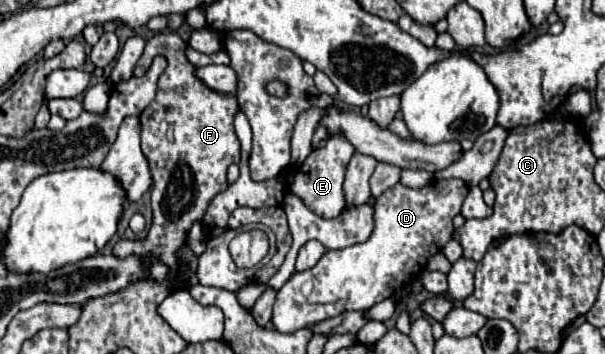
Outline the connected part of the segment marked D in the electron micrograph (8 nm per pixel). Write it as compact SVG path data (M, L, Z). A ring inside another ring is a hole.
M441 179L421 189L397 183L381 193L375 199L375 229L365 243L327 251L313 269L295 273L277 291L271 319L275 329L293 333L345 311L365 311L413 283L425 271L429 257L451 239L453 217L461 211L467 191L469 187L461 179Z

